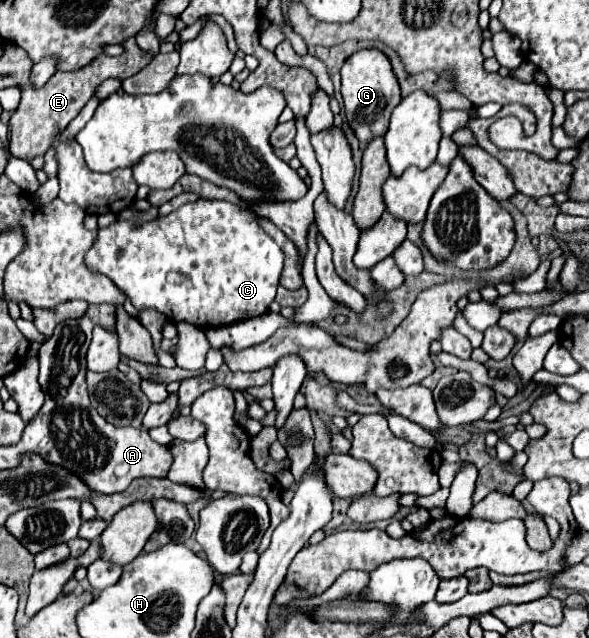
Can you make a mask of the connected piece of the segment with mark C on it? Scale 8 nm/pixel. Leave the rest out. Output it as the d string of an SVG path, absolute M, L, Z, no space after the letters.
M198 199L182 205L166 217L156 217L140 225L136 219L120 219L104 229L98 229L94 245L86 251L88 271L106 275L128 295L130 303L138 311L156 309L168 321L184 321L200 329L230 325L234 321L266 313L268 305L276 297L282 263L284 251L266 231L262 231L256 215L236 203L220 199Z

